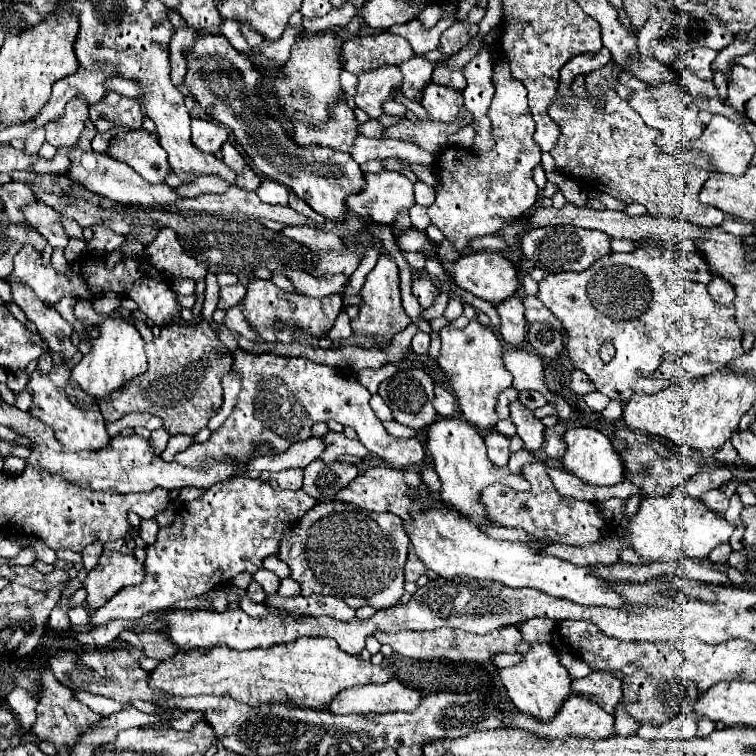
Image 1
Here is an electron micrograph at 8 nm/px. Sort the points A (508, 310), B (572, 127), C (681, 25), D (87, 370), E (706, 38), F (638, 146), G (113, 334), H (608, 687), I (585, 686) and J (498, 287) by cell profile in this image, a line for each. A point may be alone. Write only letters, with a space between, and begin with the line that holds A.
A
B F
C E
D G
H I
J

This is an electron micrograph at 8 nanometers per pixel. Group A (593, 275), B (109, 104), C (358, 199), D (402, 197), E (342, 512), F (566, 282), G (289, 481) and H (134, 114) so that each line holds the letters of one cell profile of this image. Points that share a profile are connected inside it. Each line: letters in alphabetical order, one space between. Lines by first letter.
A F
B H
C D
E
G

